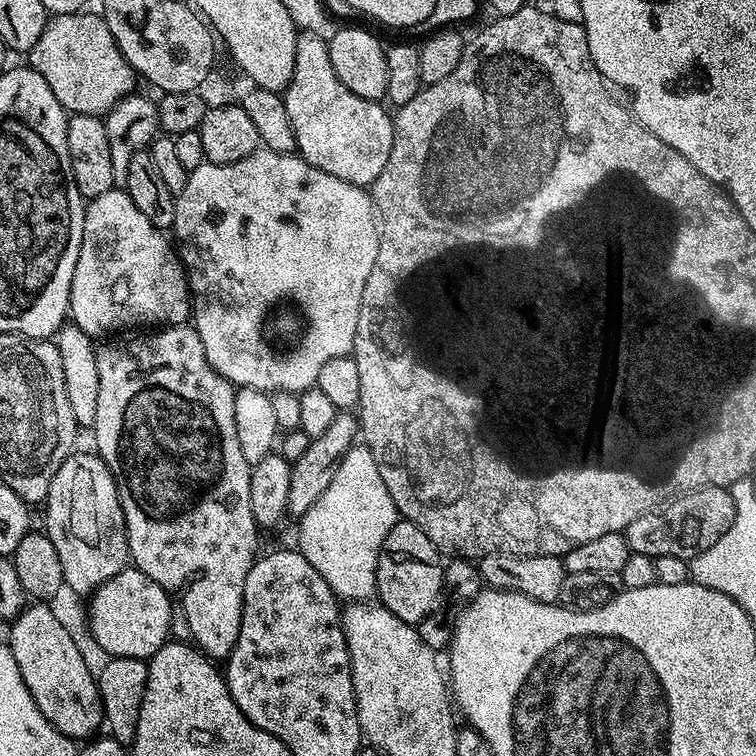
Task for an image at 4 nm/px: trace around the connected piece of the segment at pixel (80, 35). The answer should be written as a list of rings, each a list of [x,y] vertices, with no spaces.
[[[81,10],[61,16],[52,16],[41,37],[26,54],[26,60],[29,67],[45,78],[46,84],[50,86],[50,90],[54,91],[54,96],[58,98],[59,104],[66,112],[71,115],[84,113],[103,117],[117,101],[135,91],[136,75],[126,62],[125,56],[118,50],[115,38],[108,29],[104,17],[95,11],[94,13],[88,11]]]

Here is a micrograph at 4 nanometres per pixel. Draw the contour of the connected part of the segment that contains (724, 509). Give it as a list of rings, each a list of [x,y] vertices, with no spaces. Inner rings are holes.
[[[697,488],[695,492],[686,492],[669,499],[663,506],[650,512],[644,512],[630,526],[623,531],[626,542],[632,547],[633,552],[646,554],[653,558],[662,554],[671,554],[674,558],[691,561],[692,557],[702,554],[702,550],[710,550],[726,530],[734,522],[734,498],[727,488]]]

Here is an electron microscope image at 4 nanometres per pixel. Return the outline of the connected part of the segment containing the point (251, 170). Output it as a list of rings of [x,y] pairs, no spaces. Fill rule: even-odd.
[[[258,150],[238,162],[230,162],[229,164],[210,164],[205,162],[202,166],[198,166],[193,172],[188,173],[186,187],[175,197],[175,202],[176,209],[174,210],[174,222],[172,223],[171,231],[173,233],[176,232],[174,240],[178,245],[178,255],[184,263],[184,273],[188,276],[188,290],[192,301],[190,324],[191,327],[196,329],[198,338],[202,338],[202,350],[206,350],[206,358],[210,362],[210,366],[214,366],[214,370],[218,375],[229,380],[237,389],[252,387],[254,390],[267,394],[275,394],[278,392],[294,392],[299,394],[315,385],[318,373],[322,370],[322,366],[326,366],[326,362],[330,362],[330,358],[347,356],[351,353],[352,347],[354,346],[354,334],[358,330],[358,314],[362,306],[362,290],[366,290],[366,278],[370,278],[370,270],[374,270],[374,262],[378,258],[378,246],[380,245],[380,226],[376,214],[376,206],[372,203],[371,191],[365,190],[359,184],[342,182],[342,178],[334,178],[334,174],[326,174],[322,170],[318,170],[314,166],[306,163],[305,160],[301,160],[299,155],[278,154],[277,152]]]

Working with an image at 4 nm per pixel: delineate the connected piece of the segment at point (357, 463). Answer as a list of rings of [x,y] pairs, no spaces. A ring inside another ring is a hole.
[[[354,446],[340,459],[330,486],[318,498],[314,514],[299,517],[300,544],[298,551],[304,555],[306,562],[326,578],[332,591],[344,602],[368,602],[376,596],[376,567],[378,554],[386,534],[395,526],[398,513],[394,506],[394,498],[390,498],[390,490],[386,490],[386,482],[382,482],[382,474],[378,474],[378,462],[374,462],[374,454],[370,454],[367,446]]]

